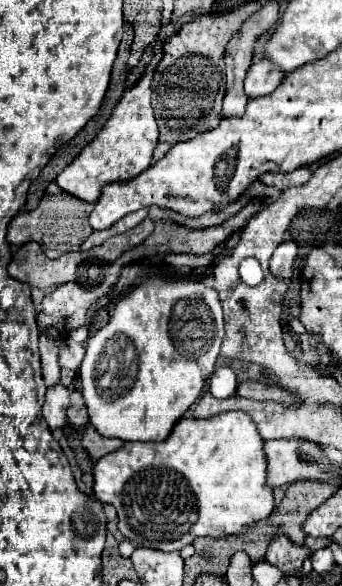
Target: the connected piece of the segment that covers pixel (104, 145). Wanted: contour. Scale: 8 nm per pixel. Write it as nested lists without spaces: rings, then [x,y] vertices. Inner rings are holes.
[[[155,42],[154,58],[151,62],[154,66],[150,68],[149,64],[146,74],[136,82],[136,86],[124,92],[122,100],[112,110],[112,116],[108,118],[106,126],[98,132],[98,136],[80,152],[80,156],[76,156],[76,160],[70,166],[66,166],[58,174],[56,184],[64,192],[94,204],[100,198],[104,186],[114,182],[130,182],[152,164],[152,152],[158,144],[158,126],[150,106],[150,98],[152,98],[150,82],[152,82],[154,68],[162,56],[162,46],[163,42]]]

